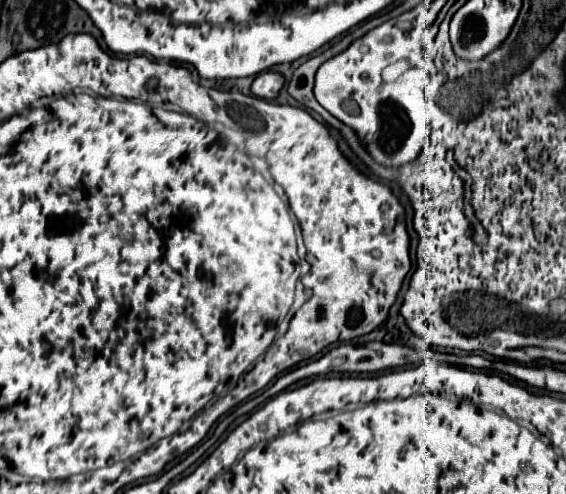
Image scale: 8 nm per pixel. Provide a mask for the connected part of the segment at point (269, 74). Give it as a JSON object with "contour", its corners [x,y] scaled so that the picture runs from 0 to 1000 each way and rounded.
{"contour":[[[468,144],[458,148],[443,168],[443,188],[458,200],[482,204],[493,192],[496,176],[500,176],[500,152],[493,152],[489,144]]]}

